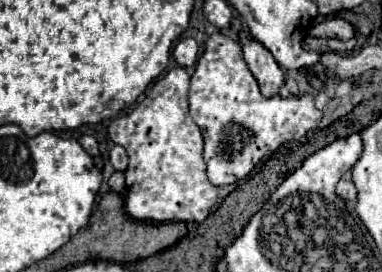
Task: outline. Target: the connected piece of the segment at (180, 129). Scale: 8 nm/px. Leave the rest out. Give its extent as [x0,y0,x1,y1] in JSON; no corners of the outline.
[109,68,217,222]

